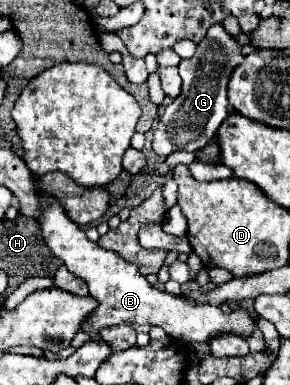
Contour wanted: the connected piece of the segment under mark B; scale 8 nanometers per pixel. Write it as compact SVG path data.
M39 193L39 201L45 209L41 215L41 231L47 247L53 251L57 259L65 263L65 267L79 279L83 279L89 287L89 295L99 301L99 307L95 313L85 321L83 331L91 333L93 339L99 339L99 329L109 325L157 325L161 327L169 337L181 339L181 341L197 341L197 343L209 343L217 335L237 335L237 337L249 337L253 335L257 327L257 317L251 317L245 309L237 307L231 313L223 313L221 307L209 305L209 303L197 303L187 295L171 295L167 291L159 291L149 285L149 281L139 273L139 269L133 263L127 263L121 255L107 251L99 247L97 243L89 241L85 237L85 231L75 225L63 207L53 199L47 201L45 195Z

